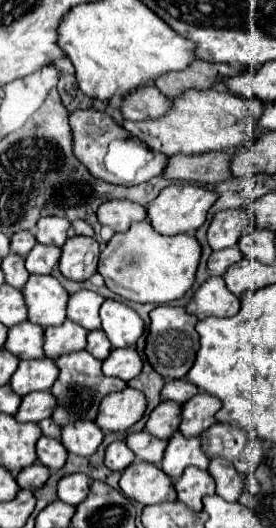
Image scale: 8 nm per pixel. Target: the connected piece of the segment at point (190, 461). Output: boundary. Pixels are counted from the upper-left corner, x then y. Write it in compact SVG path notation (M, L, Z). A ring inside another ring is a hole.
M176 432L168 440L160 468L172 478L172 482L176 482L182 476L184 468L196 466L200 470L206 470L208 462L208 456L200 448L200 438L182 438L182 434Z

